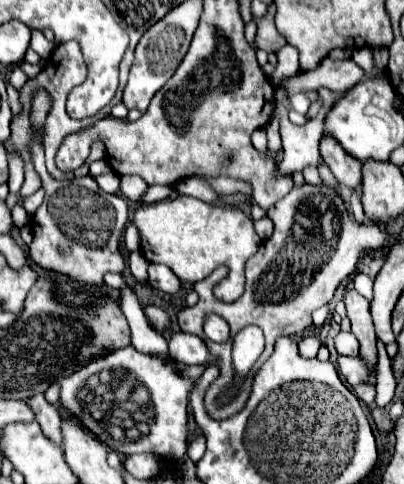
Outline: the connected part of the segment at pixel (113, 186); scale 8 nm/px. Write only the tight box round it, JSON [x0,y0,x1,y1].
[94,170,120,194]

